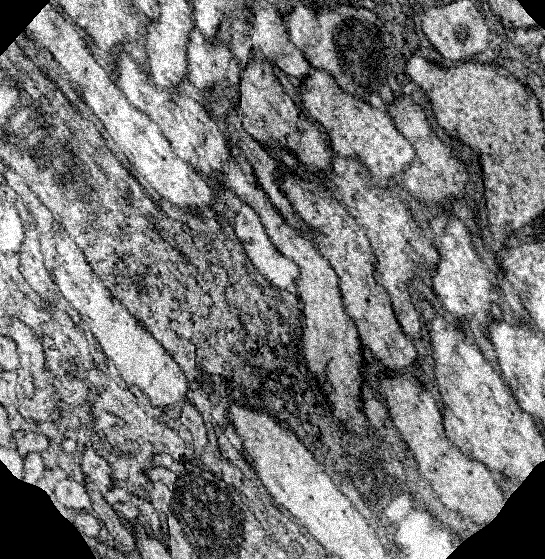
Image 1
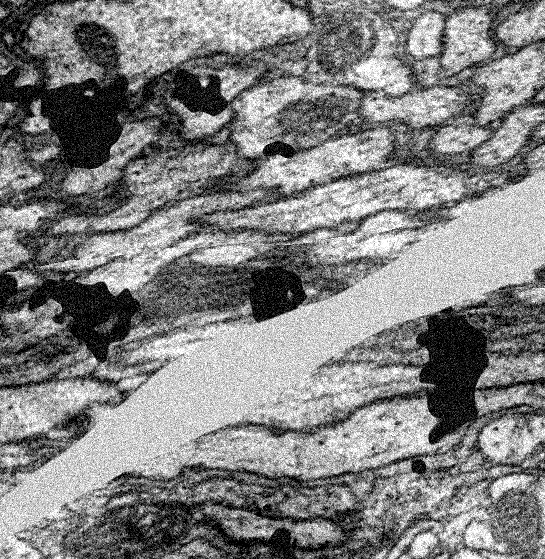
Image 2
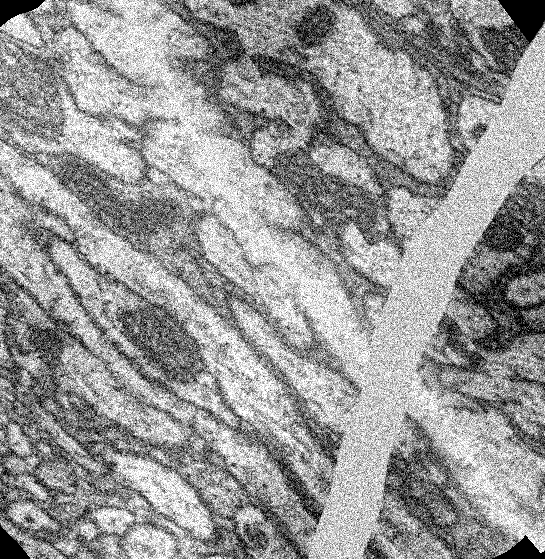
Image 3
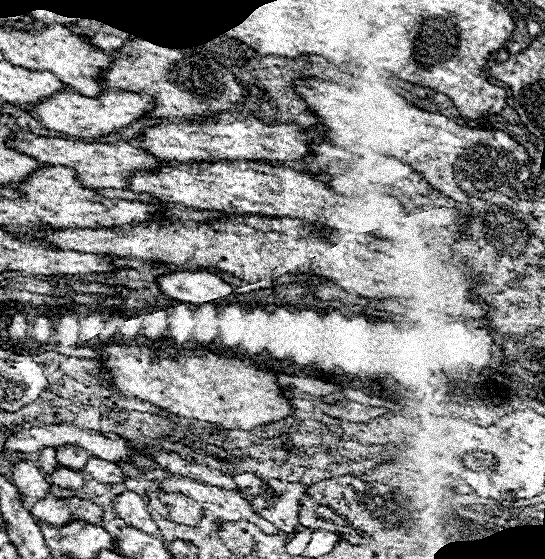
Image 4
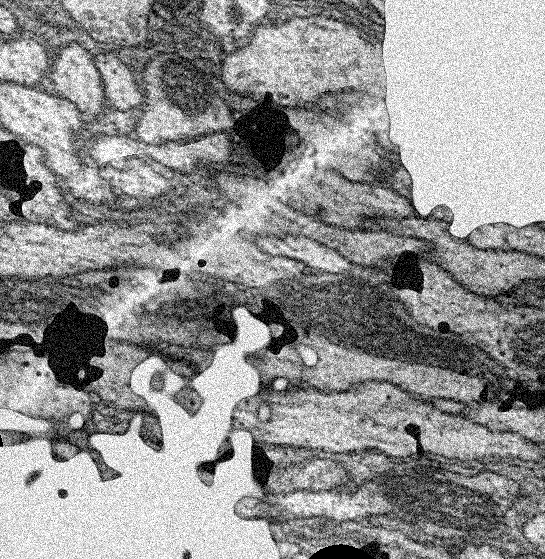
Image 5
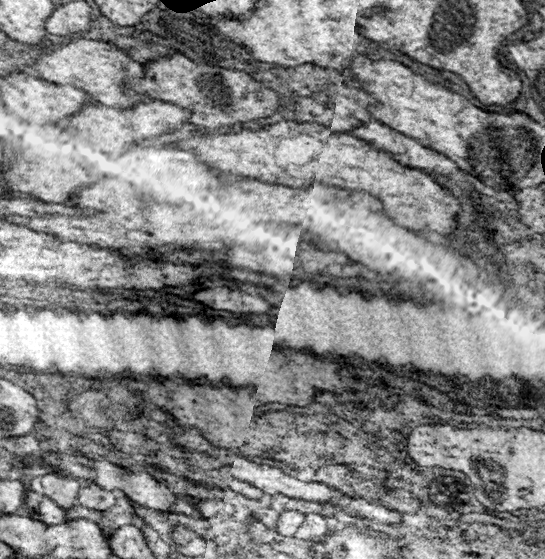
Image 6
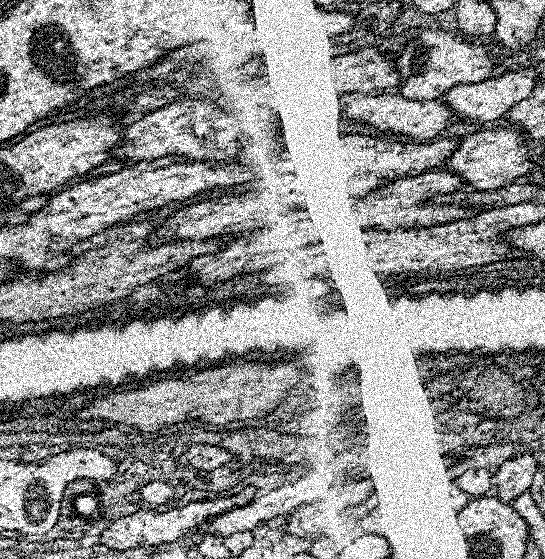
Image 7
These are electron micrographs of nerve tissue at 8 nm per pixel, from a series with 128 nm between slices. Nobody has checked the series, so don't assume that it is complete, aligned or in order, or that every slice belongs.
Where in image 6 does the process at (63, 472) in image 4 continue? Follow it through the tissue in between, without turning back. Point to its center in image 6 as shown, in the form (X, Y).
(51, 513)

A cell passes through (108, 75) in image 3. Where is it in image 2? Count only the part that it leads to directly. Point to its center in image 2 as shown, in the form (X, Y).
(147, 241)

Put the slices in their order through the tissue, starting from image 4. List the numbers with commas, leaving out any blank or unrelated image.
4, 6, 7, 1, 2, 5, 3

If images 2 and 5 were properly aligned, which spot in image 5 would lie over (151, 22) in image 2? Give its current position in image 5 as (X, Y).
(376, 62)

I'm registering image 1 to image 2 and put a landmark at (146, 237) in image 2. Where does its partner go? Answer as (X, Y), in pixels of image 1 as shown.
(386, 338)

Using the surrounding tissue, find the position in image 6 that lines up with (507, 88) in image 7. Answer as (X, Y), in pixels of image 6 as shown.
(45, 102)

